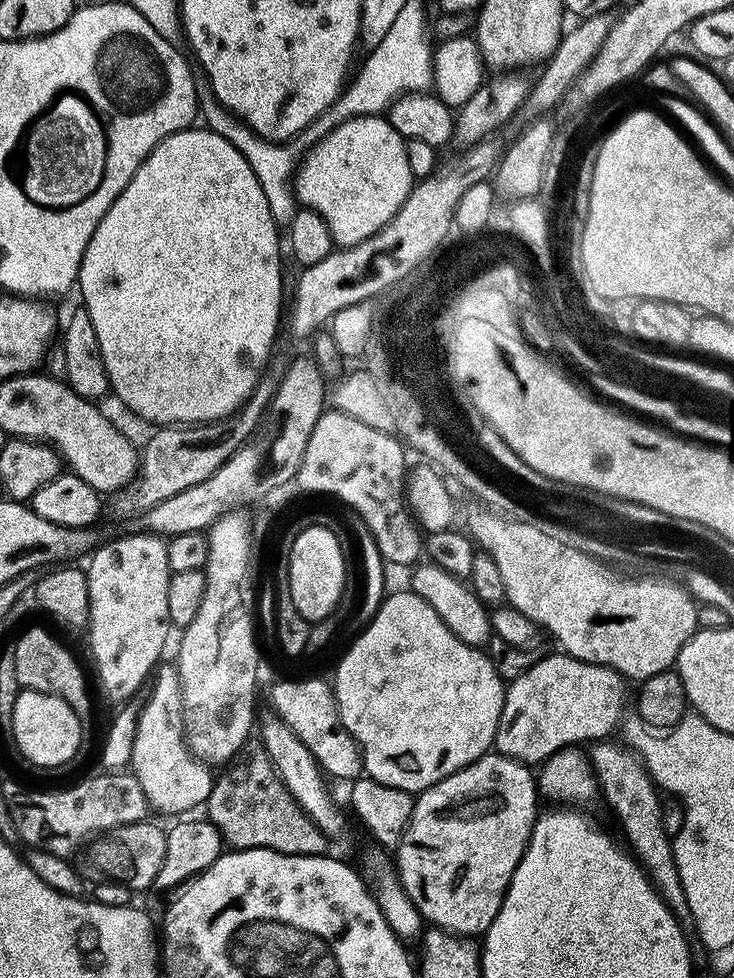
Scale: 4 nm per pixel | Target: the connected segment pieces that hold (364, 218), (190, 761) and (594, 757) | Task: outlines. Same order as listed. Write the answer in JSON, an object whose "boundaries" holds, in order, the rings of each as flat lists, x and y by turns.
{"boundaries":[[[383,115,356,116,342,122,309,147,304,157,294,176,296,196,303,207,313,208,324,219,326,226,330,226,333,241,340,246,360,244,386,227,414,187,405,137,399,136]],[[172,666,163,668,155,673,151,681,152,693,147,693,144,709,138,718,130,771,138,778,138,786,146,790,148,803,155,811,157,808,160,812,188,814,191,808,199,804,201,807,207,801,212,792,214,776,208,773,211,772,209,765,196,758,184,734,184,699,180,673]],[[597,741,591,745,592,750,589,749,588,752,589,763,596,776,599,793,602,798,604,796,614,812,633,848,631,851,635,859,649,875,653,888,671,910,672,917,679,924,681,931,686,936,693,935,696,924,686,902,681,879,678,878,677,866,673,860,671,837,664,832,662,827,663,803,661,795,658,796,659,791,655,780,652,779,638,752,623,743,620,745,614,741]]]}

